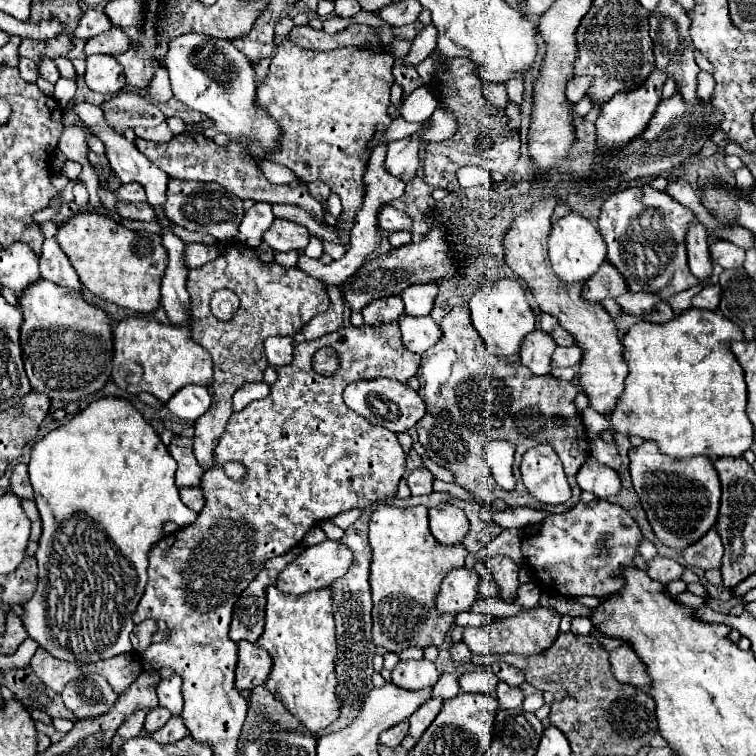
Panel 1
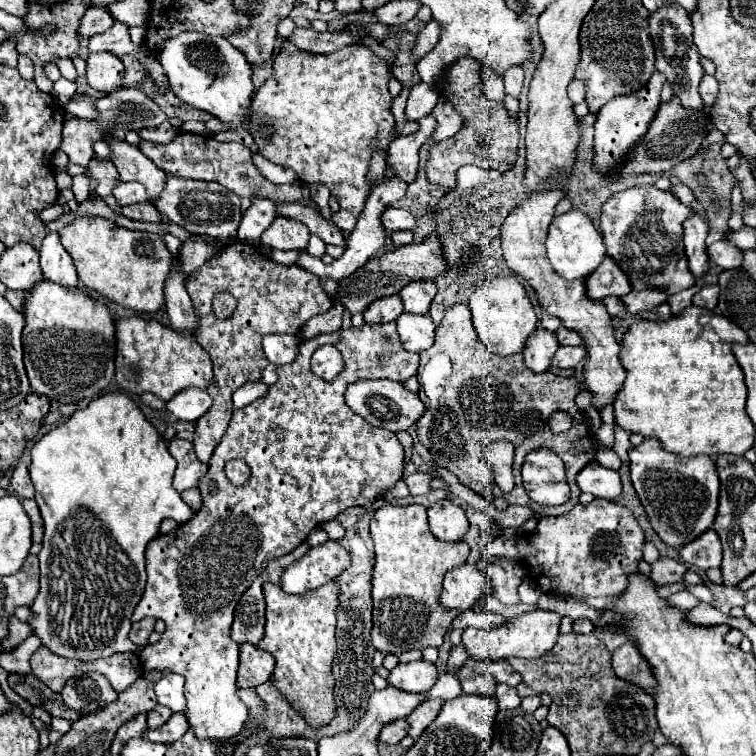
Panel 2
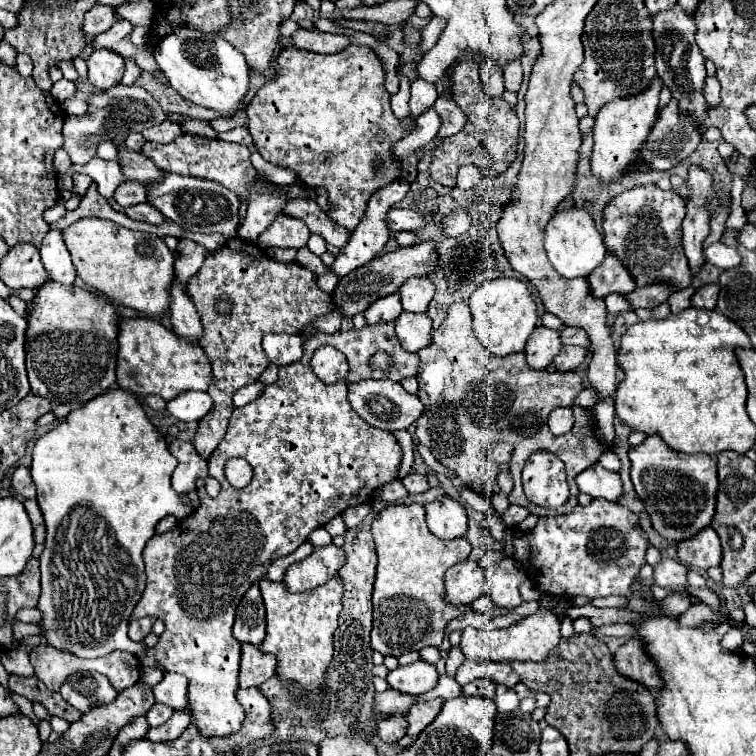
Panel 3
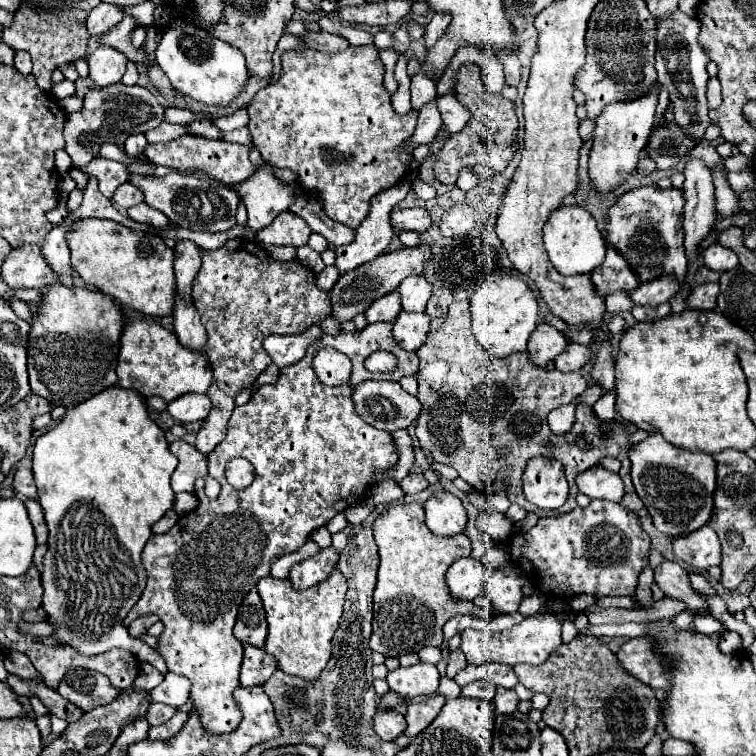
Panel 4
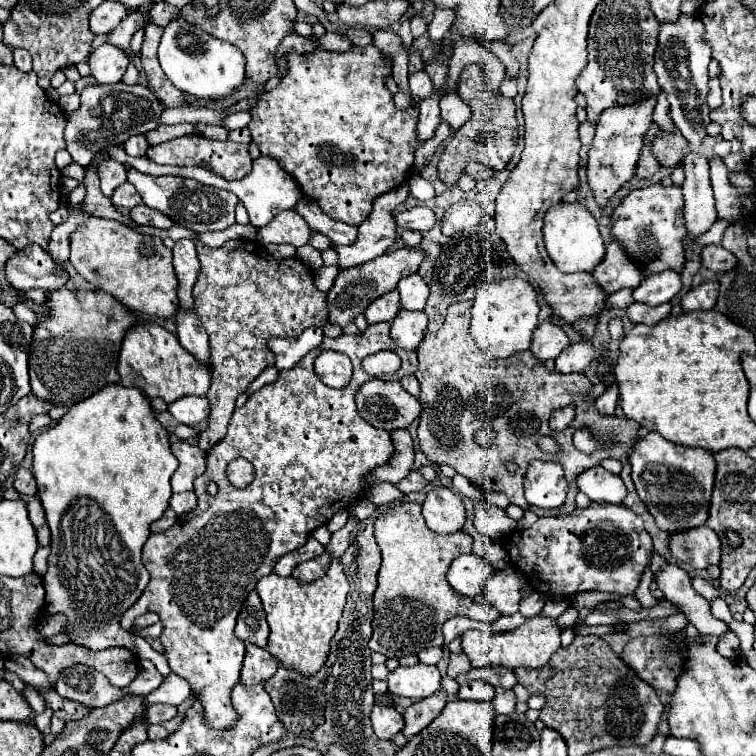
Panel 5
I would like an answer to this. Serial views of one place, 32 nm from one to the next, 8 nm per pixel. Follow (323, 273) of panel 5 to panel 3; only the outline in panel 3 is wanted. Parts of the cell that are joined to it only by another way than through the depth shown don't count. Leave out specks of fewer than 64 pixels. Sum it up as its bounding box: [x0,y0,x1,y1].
[318,272,338,294]

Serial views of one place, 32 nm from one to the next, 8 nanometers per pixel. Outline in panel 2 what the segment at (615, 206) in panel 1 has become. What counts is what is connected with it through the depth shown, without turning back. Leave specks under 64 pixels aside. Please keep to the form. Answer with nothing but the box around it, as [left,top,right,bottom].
[600,184,694,294]

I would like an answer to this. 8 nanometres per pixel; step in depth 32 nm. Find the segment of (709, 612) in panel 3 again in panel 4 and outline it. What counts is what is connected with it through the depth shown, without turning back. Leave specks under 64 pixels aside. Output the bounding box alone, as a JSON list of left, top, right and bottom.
[670,610,694,629]

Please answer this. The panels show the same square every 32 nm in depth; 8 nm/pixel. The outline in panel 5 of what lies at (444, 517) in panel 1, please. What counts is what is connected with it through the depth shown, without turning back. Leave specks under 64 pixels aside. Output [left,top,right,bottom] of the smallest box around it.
[422,486,464,534]

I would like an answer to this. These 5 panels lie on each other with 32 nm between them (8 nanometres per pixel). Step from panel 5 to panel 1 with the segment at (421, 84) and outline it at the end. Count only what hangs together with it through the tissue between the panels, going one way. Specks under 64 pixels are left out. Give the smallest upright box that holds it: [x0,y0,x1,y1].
[402,84,438,124]

